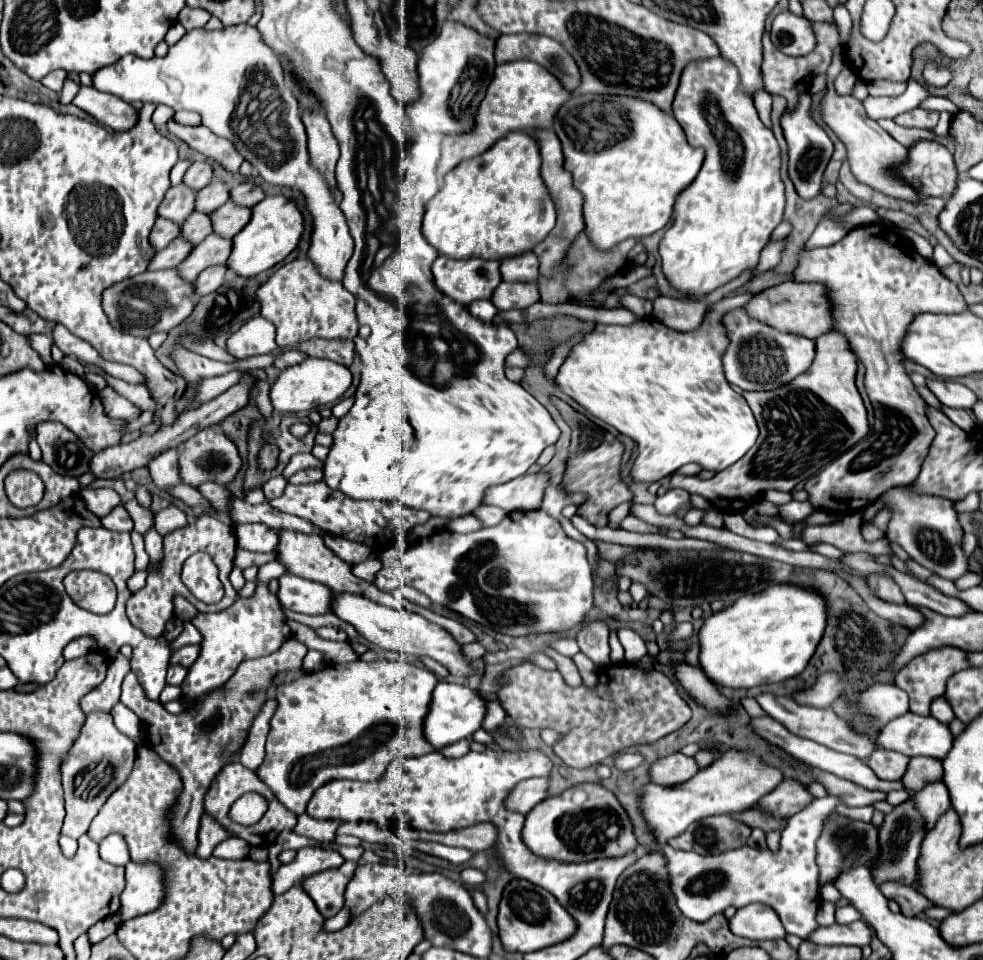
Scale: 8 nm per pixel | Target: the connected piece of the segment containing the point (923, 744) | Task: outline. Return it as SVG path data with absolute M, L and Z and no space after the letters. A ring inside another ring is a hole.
M906 713L892 719L876 737L876 743L886 751L898 751L908 757L926 756L944 759L952 747L952 733L938 719Z

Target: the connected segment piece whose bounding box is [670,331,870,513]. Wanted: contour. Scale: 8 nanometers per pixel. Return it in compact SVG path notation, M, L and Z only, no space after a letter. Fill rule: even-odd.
M838 331L820 335L816 339L816 359L806 373L774 391L744 393L744 399L748 401L760 427L756 447L752 447L738 463L706 481L674 473L670 487L696 493L722 513L744 511L768 489L792 491L798 483L818 473L832 459L866 437L870 429L868 413L856 389L854 377L856 355L848 341L844 341L844 335Z

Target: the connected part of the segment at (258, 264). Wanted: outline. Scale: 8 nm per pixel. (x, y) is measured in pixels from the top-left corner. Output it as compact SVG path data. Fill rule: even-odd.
M284 195L264 197L260 203L256 203L252 207L252 217L250 217L248 225L244 227L244 231L240 231L238 235L232 237L232 251L226 259L226 267L230 271L234 271L238 277L244 277L244 279L254 277L254 275L274 267L290 251L294 251L300 241L302 231L304 231L302 213L288 197L284 197Z

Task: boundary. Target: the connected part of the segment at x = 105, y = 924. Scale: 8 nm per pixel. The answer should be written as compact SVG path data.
M110 915L110 917L106 917L106 919L100 919L94 927L90 927L90 931L88 931L88 939L90 939L90 943L96 943L96 941L100 941L100 939L106 939L108 935L112 935L116 929L118 929L118 925L122 923L122 919L118 917L118 915Z

